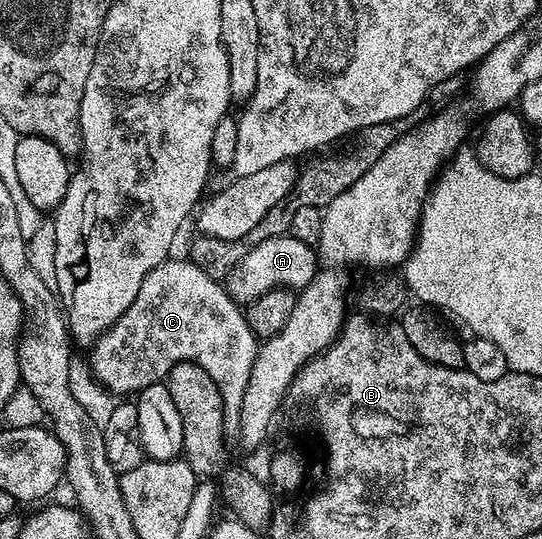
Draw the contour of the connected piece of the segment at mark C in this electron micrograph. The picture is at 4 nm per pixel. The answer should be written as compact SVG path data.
M168 258L148 273L133 305L90 348L91 374L114 396L131 397L149 385L164 382L165 369L178 363L196 363L221 389L225 425L238 428L257 338L247 324L244 308L227 294L220 280L209 277L186 258L175 258Z

